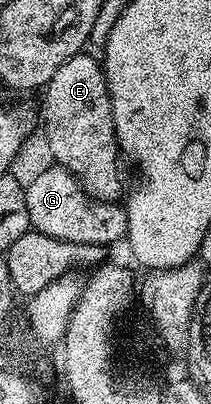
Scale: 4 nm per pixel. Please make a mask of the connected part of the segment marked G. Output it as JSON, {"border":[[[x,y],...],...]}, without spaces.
{"border":[[[51,167],[42,169],[32,181],[27,181],[24,197],[29,225],[35,231],[62,242],[105,246],[116,244],[119,240],[121,243],[128,234],[127,207],[111,200],[95,200],[65,168]]]}

